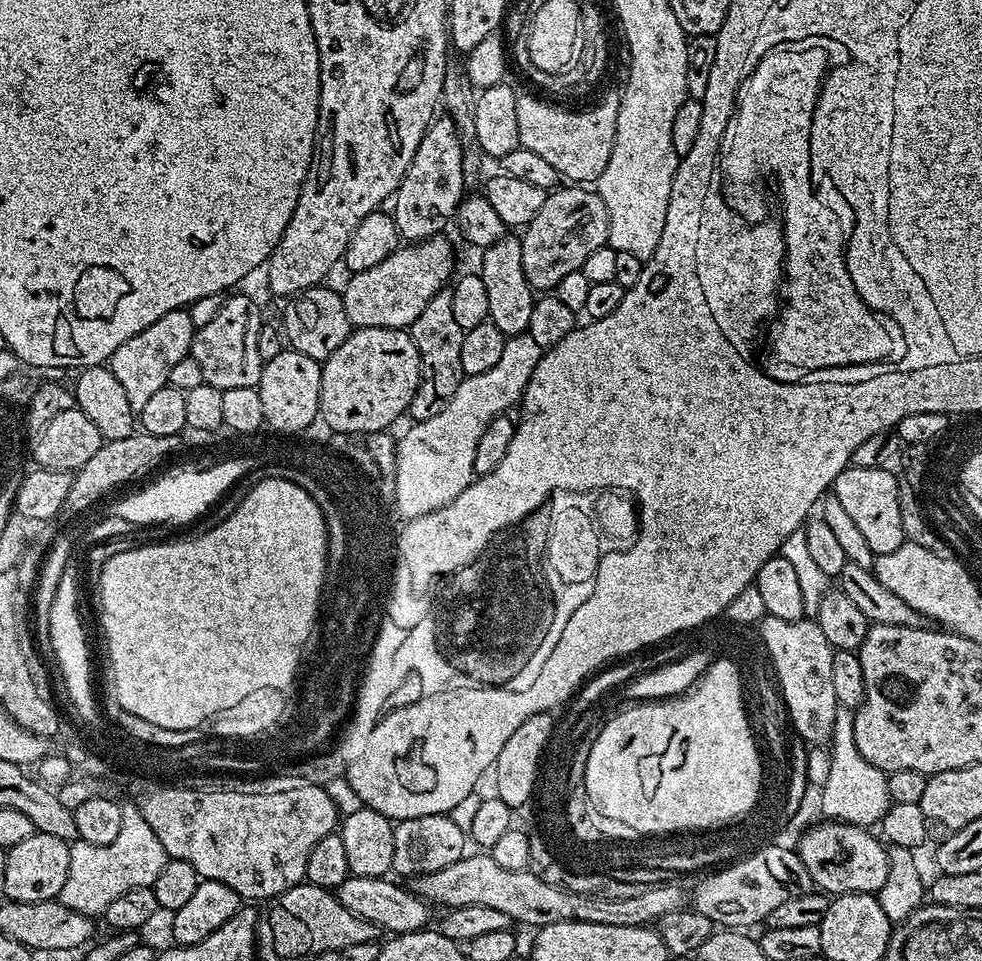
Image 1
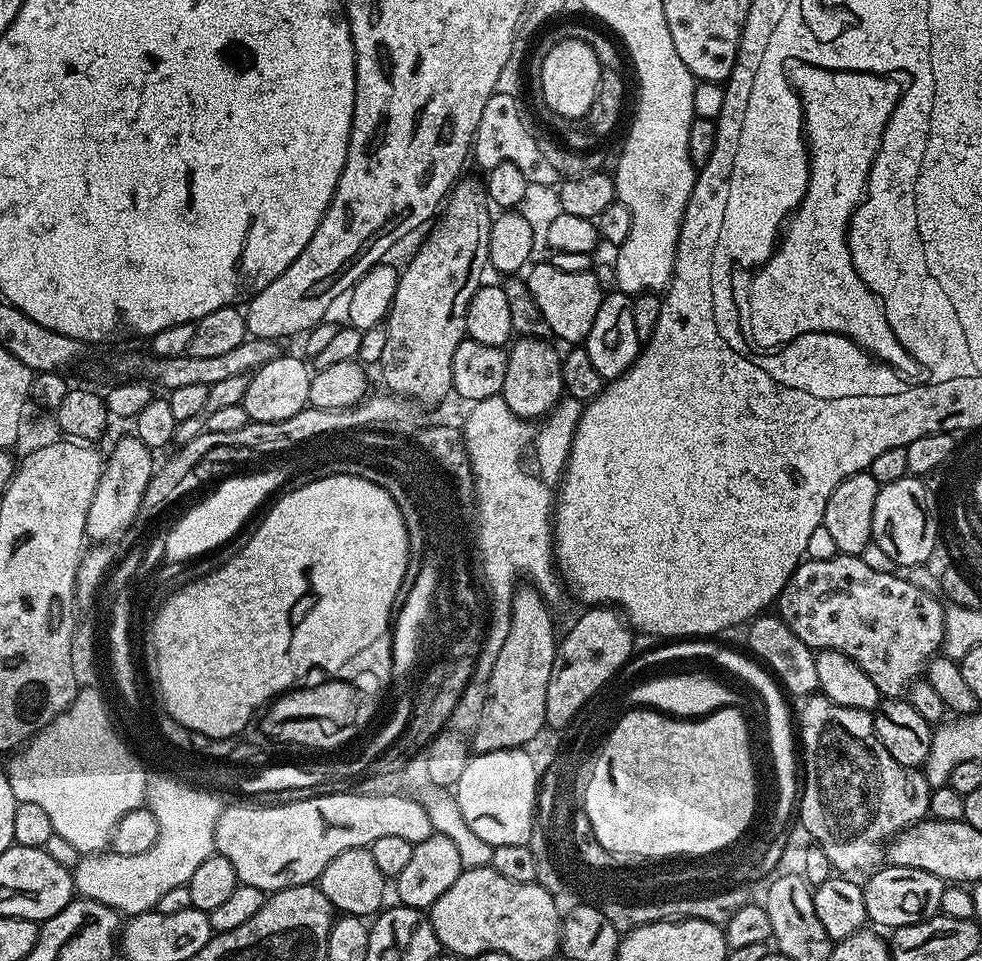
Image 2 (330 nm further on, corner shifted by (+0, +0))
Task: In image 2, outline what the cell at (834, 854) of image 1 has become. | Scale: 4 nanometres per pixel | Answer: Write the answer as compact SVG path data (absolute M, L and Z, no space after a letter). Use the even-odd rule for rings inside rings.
M881 866L868 878L869 880L863 881L862 884L866 898L866 914L873 925L881 924L881 926L876 925L881 929L891 930L917 924L940 912L942 894L946 887L945 881L926 870Z

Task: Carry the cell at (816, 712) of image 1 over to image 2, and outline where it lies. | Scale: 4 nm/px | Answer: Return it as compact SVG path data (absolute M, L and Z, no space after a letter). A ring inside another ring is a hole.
M813 694L801 704L804 705L800 708L800 724L798 720L798 744L801 749L804 747L804 764L802 760L802 795L798 800L798 816L800 812L800 820L808 831L807 839L825 852L837 873L856 874L852 872L875 870L885 859L885 842L929 815L929 793L920 792L919 786L912 784L908 777L911 776L909 769L890 758L886 746L882 746L876 736L872 712L838 706L823 694Z

